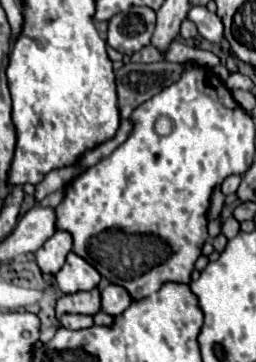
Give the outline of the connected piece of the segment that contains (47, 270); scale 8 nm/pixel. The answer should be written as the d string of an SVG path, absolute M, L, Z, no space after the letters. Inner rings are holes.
M60 230L52 238L48 238L42 248L36 250L36 264L44 274L56 274L66 262L70 250L72 250L72 236L70 232Z

